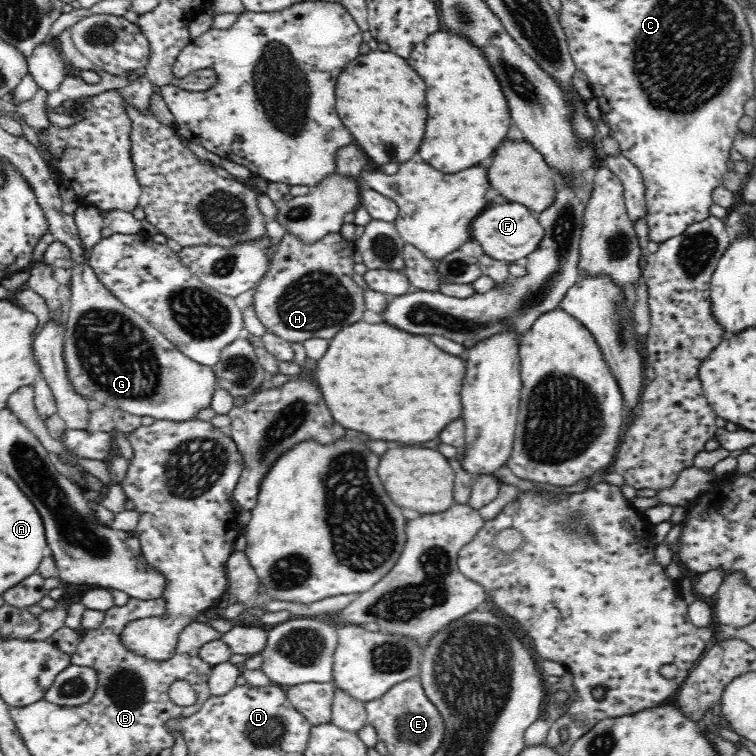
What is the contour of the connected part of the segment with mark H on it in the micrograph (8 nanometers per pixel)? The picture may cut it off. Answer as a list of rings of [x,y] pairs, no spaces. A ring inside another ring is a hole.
[[[340,232],[330,233],[315,243],[304,243],[296,236],[286,233],[273,252],[270,268],[256,285],[253,307],[260,322],[270,333],[288,342],[304,342],[309,338],[331,339],[340,328],[362,320],[366,312],[362,287],[354,281],[355,245],[344,239]]]

